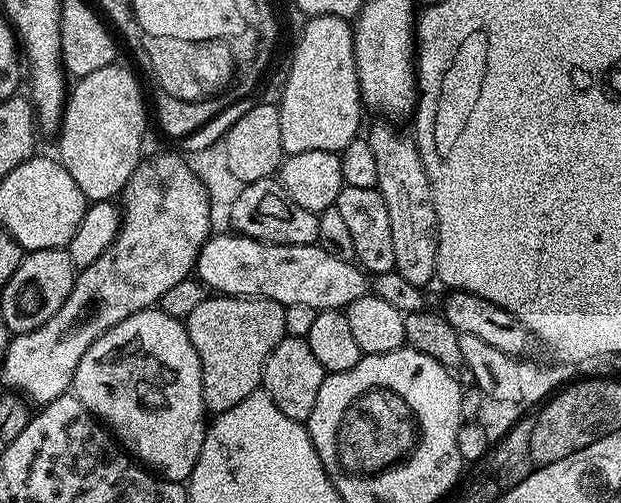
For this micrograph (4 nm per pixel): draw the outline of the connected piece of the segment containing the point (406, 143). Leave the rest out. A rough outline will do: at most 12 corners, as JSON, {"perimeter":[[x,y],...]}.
{"perimeter":[[376,125],[366,140],[390,211],[395,270],[436,277],[436,212],[415,140]]}

